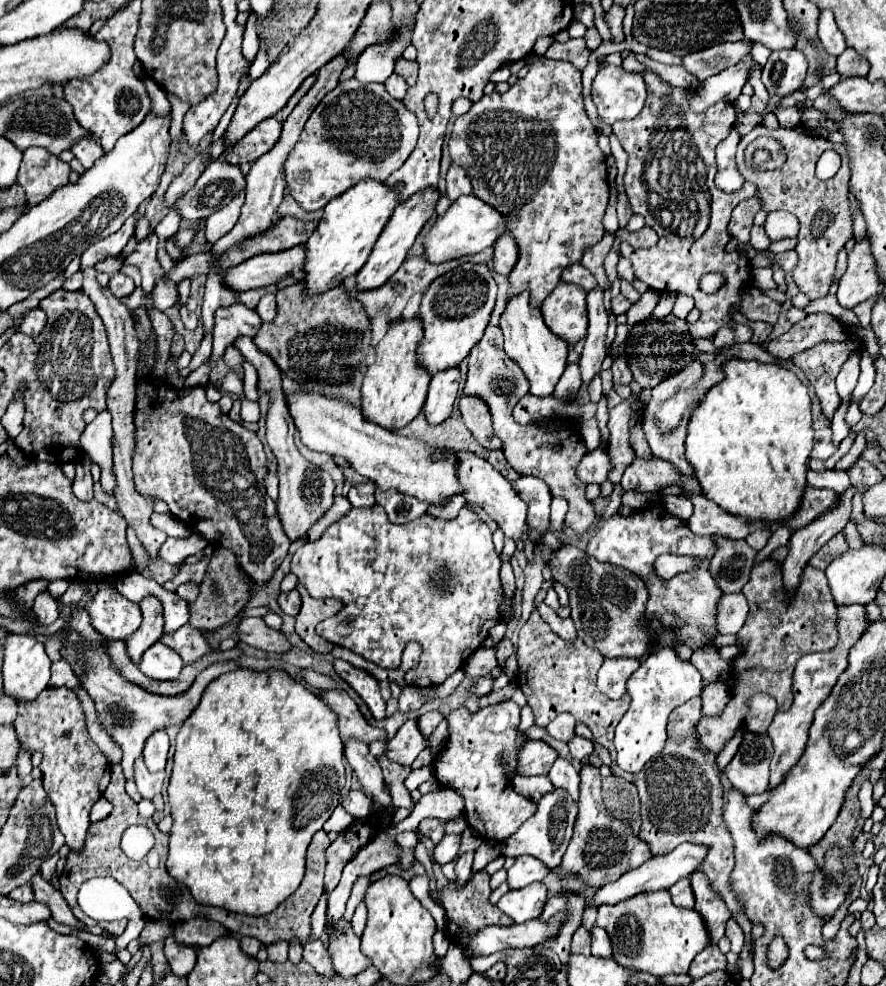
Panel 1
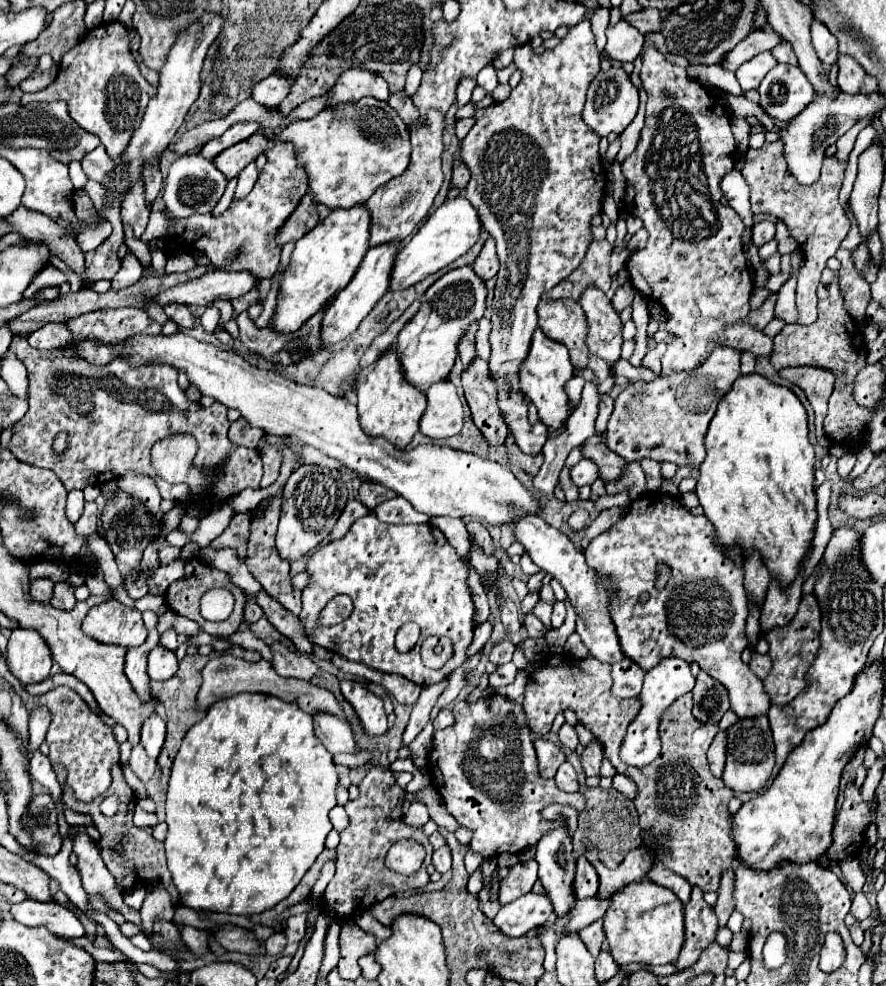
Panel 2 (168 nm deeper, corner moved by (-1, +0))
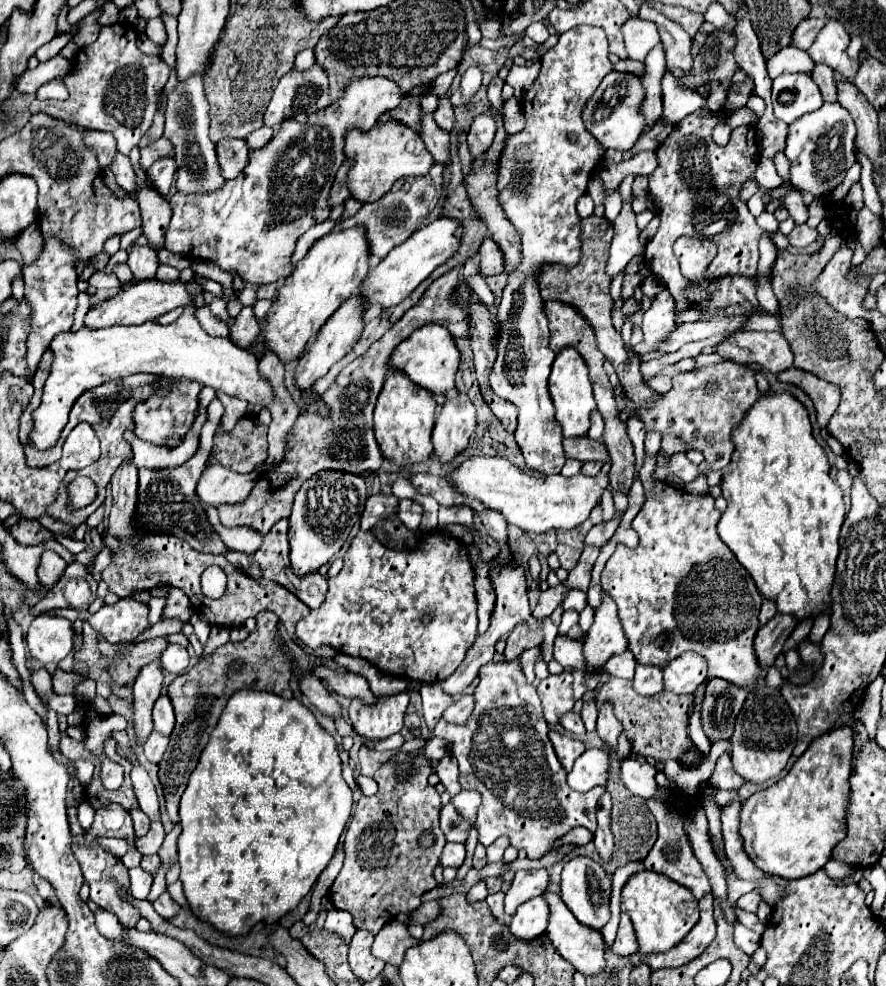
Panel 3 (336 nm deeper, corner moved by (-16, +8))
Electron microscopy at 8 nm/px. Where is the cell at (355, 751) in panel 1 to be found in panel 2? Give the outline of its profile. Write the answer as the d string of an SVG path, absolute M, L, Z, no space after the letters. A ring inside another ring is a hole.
M313 714L313 718L317 722L317 738L331 754L359 754L355 732L347 722L333 714Z

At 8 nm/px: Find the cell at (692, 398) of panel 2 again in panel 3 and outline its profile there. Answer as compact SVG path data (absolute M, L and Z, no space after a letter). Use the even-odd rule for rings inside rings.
M726 360L716 366L706 366L696 372L686 372L674 378L674 388L664 394L654 408L640 410L640 418L646 430L658 430L662 436L672 434L684 438L694 450L704 454L704 462L710 470L724 470L730 462L734 442L732 430L742 422L744 414L758 400L754 372L748 366Z

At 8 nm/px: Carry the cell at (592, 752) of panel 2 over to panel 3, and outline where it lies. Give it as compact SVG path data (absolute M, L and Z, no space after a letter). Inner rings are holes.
M604 702L604 704L602 704L596 730L598 730L600 738L602 738L610 748L616 746L616 740L618 740L618 736L620 736L620 732L622 732L622 724L620 724L620 720L614 716L614 710L612 710L612 704L610 704L610 702Z

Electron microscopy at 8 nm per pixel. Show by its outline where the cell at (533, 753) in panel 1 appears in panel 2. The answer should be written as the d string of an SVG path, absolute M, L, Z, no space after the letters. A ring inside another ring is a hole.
M535 740L535 750L537 750L537 760L539 760L539 776L541 778L553 778L557 772L557 766L565 762L565 754L559 746L555 746L549 740Z

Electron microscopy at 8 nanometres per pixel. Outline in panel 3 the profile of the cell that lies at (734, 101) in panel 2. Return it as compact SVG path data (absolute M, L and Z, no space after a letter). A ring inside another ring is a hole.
M838 102L824 104L816 112L790 124L786 150L790 160L790 182L800 192L810 192L814 198L822 198L824 190L834 190L846 176L848 168L856 162L854 158L856 126L850 112Z

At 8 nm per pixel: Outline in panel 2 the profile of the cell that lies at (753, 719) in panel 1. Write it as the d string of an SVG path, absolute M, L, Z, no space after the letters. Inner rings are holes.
M649 492L649 494L653 494L653 496L641 496L641 498L637 498L635 502L631 502L629 510L619 518L619 522L615 522L609 530L605 530L605 532L601 532L599 536L595 536L595 538L589 542L587 550L585 550L585 558L587 558L589 568L597 570L599 574L611 576L613 586L615 586L615 590L617 590L617 598L611 602L611 618L613 618L613 622L615 622L615 626L617 626L617 636L619 636L619 642L621 642L621 648L623 648L625 656L631 658L631 660L635 660L643 670L651 670L653 666L657 666L657 662L659 662L661 658L671 656L671 654L673 654L673 656L679 656L679 658L683 658L683 660L687 660L687 662L697 662L697 664L701 666L701 670L705 670L709 676L713 676L715 680L719 680L719 682L727 688L727 692L729 692L729 696L731 696L731 710L733 710L739 718L755 718L755 716L767 714L767 712L769 712L769 704L771 704L771 702L769 702L769 696L765 694L761 680L759 680L759 678L749 670L749 666L741 660L741 652L743 652L743 648L747 646L747 638L745 638L745 620L747 620L747 614L749 614L749 612L747 612L747 594L745 594L745 588L743 588L743 570L739 570L739 568L733 564L733 560L729 560L729 556L725 554L725 550L715 542L715 540L717 540L717 534L715 534L715 530L713 530L713 524L711 524L705 516L693 516L679 500L675 500L675 498L667 496L667 494L659 494L659 492ZM659 562L669 564L671 570L673 570L671 580L669 580L669 584L665 586L665 590L655 590L655 578L657 578L657 576L655 576L655 566L657 566Z

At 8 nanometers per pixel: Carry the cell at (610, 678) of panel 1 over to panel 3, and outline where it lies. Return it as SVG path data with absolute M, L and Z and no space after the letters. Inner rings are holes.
M636 666L636 676L634 676L634 690L638 694L658 694L664 690L662 682L662 670L656 666Z

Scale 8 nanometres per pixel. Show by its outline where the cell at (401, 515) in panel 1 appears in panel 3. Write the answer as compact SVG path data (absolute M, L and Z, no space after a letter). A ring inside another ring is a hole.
M400 500L398 518L402 520L402 524L406 528L418 530L418 524L420 524L420 518L422 518L422 506L416 504L414 500Z

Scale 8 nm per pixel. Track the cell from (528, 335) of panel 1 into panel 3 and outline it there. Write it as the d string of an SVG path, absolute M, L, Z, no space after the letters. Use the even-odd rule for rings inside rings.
M564 348L554 364L550 374L550 394L556 406L556 420L562 426L564 436L586 436L590 428L590 414L596 410L596 400L592 398L592 384L588 378L588 368L580 354L574 348Z

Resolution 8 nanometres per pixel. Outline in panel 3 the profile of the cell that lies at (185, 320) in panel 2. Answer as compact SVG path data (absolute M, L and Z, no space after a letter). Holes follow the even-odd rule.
M208 306L198 308L198 310L196 310L196 318L200 320L202 328L204 328L208 334L212 334L212 336L220 336L220 338L228 336L228 324L226 324L224 320L220 320L218 316L214 316L214 314L210 312Z

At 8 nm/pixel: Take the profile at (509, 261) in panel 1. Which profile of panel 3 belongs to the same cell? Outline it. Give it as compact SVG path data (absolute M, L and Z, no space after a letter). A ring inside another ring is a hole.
M484 238L478 254L480 254L482 276L494 276L494 274L504 272L504 256L492 238Z

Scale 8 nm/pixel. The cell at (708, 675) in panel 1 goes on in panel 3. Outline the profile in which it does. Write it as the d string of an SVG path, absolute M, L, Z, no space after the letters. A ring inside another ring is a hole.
M718 678L708 682L700 710L700 720L710 744L718 740L730 740L734 732L736 716L744 700L746 700L746 692L732 682L724 682Z

